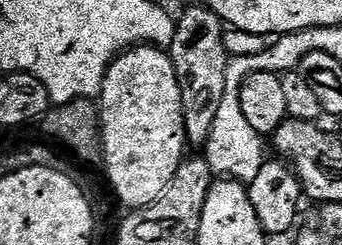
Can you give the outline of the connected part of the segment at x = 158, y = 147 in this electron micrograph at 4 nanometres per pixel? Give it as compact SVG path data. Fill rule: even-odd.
M139 45L122 52L109 67L100 92L100 122L102 124L102 159L110 187L118 194L126 209L147 207L168 189L176 169L188 151L184 113L180 97L180 81L169 54L153 45Z

